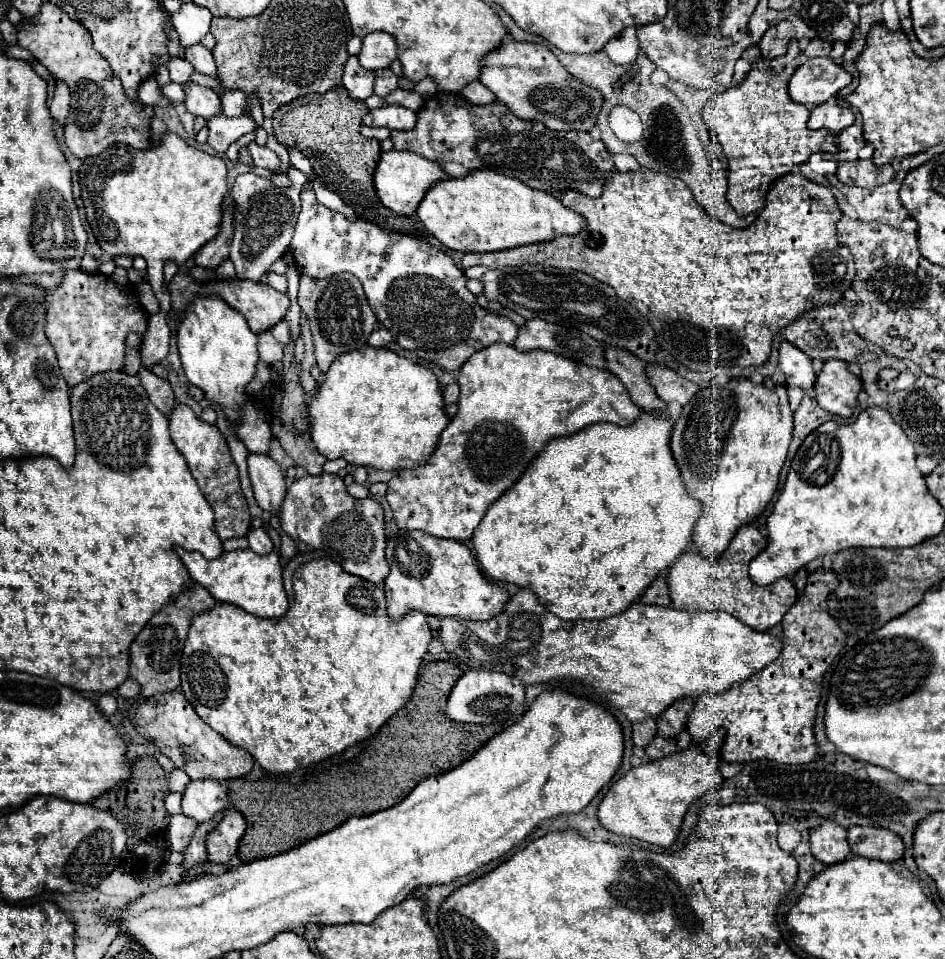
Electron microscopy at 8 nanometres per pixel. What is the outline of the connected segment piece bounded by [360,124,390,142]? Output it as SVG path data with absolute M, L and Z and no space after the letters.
M360 126L360 134L364 134L366 138L376 138L378 142L382 142L384 138L390 136L390 132L386 128L370 128L370 126Z

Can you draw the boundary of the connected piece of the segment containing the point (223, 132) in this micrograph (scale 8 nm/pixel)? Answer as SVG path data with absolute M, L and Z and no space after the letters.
M224 112L212 116L206 120L206 126L210 130L208 136L208 144L216 150L216 152L226 152L228 146L232 142L236 142L242 134L254 132L256 122L248 116L240 116L240 118L230 118Z

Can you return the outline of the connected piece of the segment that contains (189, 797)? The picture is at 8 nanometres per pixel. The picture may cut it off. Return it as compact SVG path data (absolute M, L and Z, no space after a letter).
M192 780L182 798L182 812L184 816L196 820L198 824L208 822L222 810L228 802L228 790L220 782L212 780Z

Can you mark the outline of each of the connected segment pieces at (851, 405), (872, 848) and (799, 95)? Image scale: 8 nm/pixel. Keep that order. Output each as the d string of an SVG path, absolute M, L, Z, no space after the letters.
M840 360L824 362L824 370L816 378L816 386L814 386L818 404L826 412L842 418L852 416L860 390L862 390L860 378L850 374L848 364Z
M848 828L848 842L856 856L882 860L882 862L898 862L904 856L904 842L898 834L886 828Z
M808 58L792 76L790 98L804 106L818 106L852 82L852 76L832 58Z

